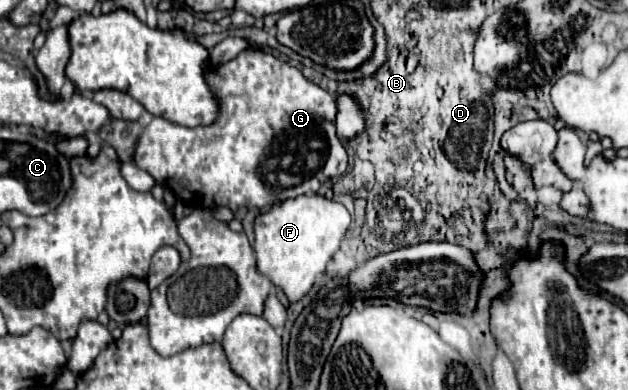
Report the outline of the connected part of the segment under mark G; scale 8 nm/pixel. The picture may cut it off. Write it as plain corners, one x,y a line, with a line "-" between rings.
247,50
247,52
241,52
235,60
229,60
227,64
221,64
219,68
211,68
207,72
207,82
211,84
211,88
215,88
215,96
221,104
221,114
219,114
219,120
215,120
215,124
185,128
185,126
179,126
175,122
169,122
165,118
155,116
151,120
151,124
145,128
145,132
139,140
137,152
135,152
135,164
141,170
149,172
159,184
167,186
175,194
175,198
179,198
181,202
185,202
193,208
217,208
217,206
227,206
231,210
249,208
249,206
265,208
265,206
271,206
275,202
283,202
287,198
295,198
295,196
301,196
301,194
315,194
315,192
319,192
323,182
327,182
329,178
337,178
347,170
347,152
345,152
343,144
339,144
339,138
335,136
335,100
327,90
323,90
317,84
309,82
297,68
293,68
287,62
275,58
273,54

